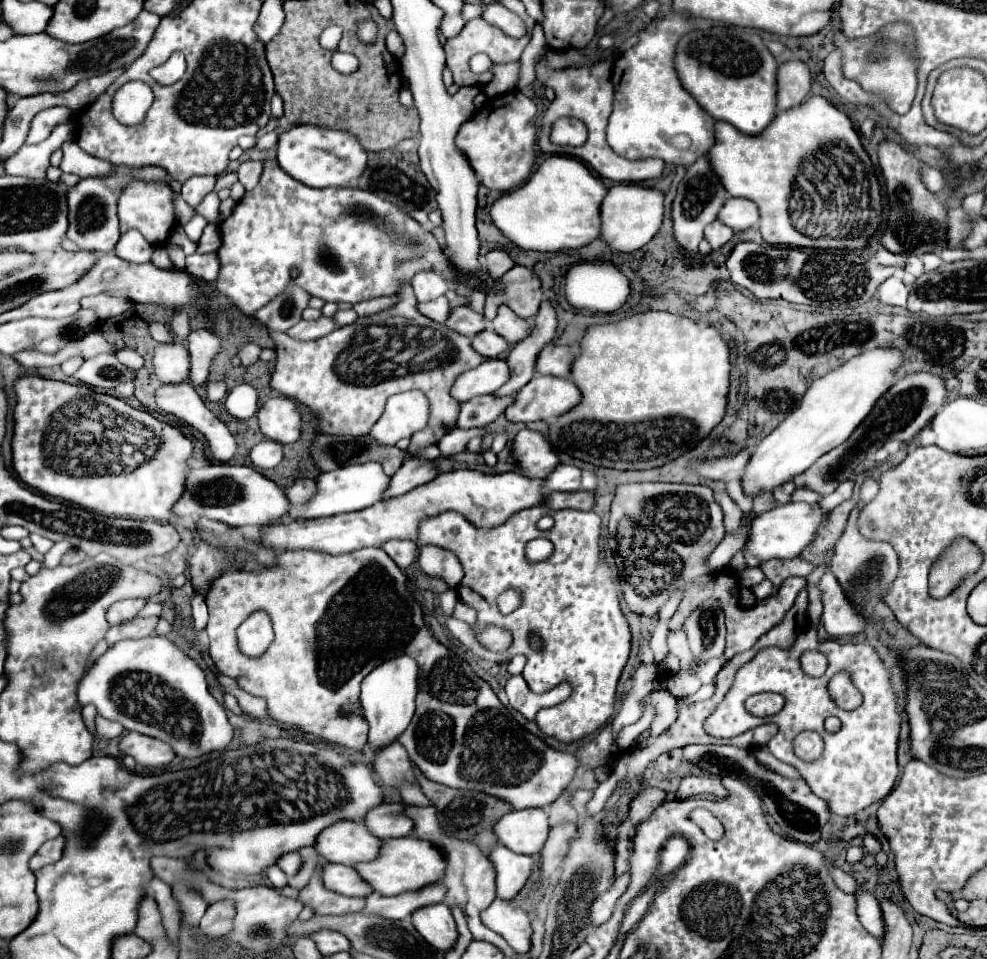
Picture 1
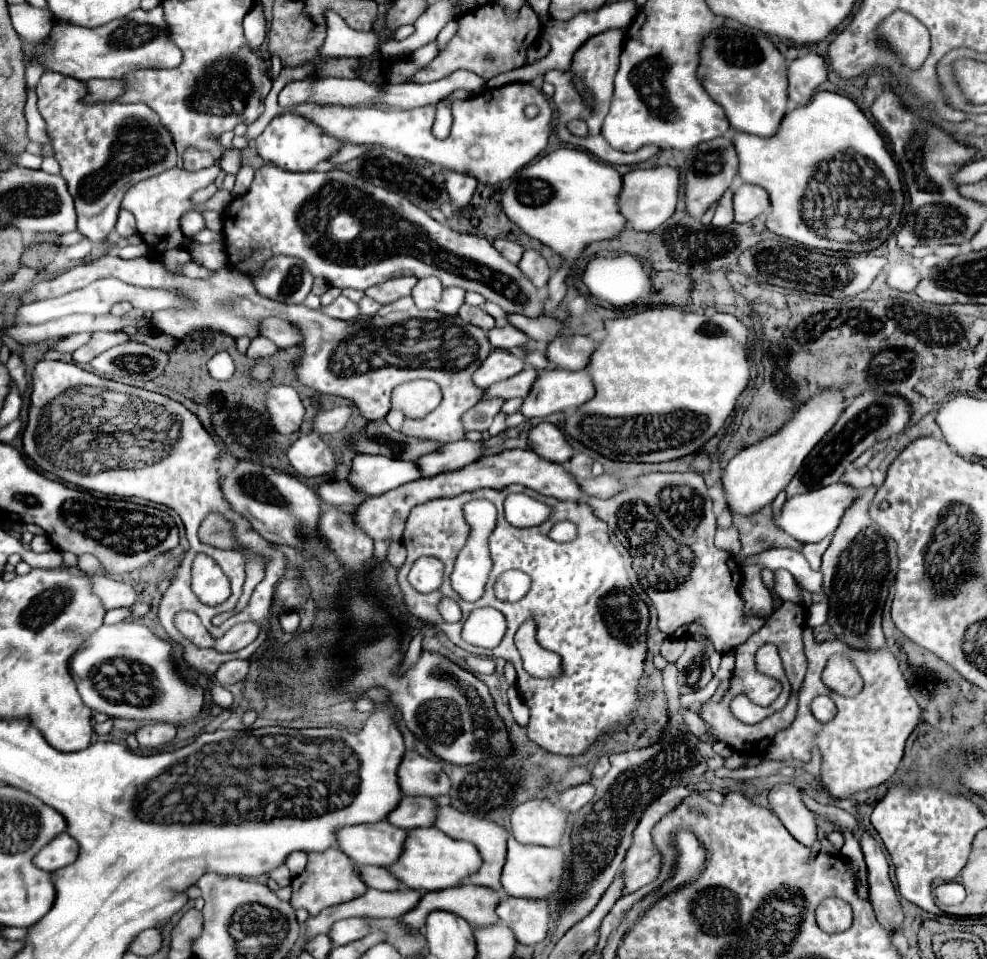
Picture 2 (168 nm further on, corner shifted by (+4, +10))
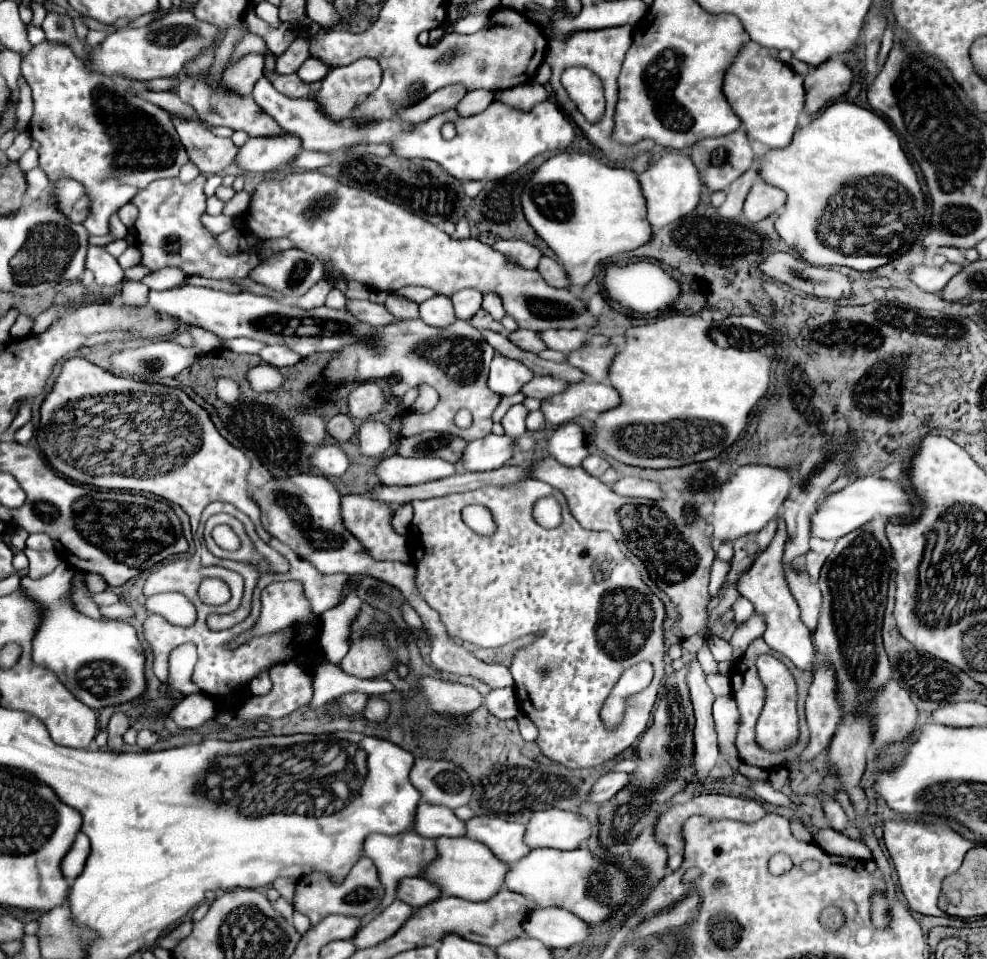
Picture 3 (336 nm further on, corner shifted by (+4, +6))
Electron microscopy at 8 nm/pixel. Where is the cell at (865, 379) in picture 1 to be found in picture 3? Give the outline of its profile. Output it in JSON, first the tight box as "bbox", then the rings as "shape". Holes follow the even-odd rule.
{"bbox":[713,465,791,543],"shape":[[[743,465],[737,473],[719,489],[719,499],[713,509],[713,537],[719,543],[735,541],[747,533],[761,531],[771,519],[779,515],[783,501],[791,489],[791,471],[781,471],[777,467],[761,467],[761,465]]]}

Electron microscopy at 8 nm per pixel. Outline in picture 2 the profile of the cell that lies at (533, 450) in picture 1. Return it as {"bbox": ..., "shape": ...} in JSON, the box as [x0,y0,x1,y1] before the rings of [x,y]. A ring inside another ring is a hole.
{"bbox":[529,423,571,463],"shape":[[[539,423],[529,429],[529,449],[551,463],[565,463],[571,457],[571,447],[565,433],[553,423]]]}

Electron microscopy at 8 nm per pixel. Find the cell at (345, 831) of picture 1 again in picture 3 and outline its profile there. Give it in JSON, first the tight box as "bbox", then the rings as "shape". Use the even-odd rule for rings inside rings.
{"bbox":[363,831,437,913],"shape":[[[405,831],[405,833],[399,833],[399,835],[369,835],[365,845],[363,845],[363,851],[369,859],[373,859],[373,863],[377,865],[377,871],[379,871],[379,879],[381,883],[385,885],[385,899],[381,903],[381,907],[377,909],[377,913],[381,909],[385,909],[395,897],[397,893],[397,885],[401,879],[405,877],[421,877],[425,873],[425,867],[437,859],[437,845],[433,839],[425,839],[421,835],[417,835],[415,831]]]}

